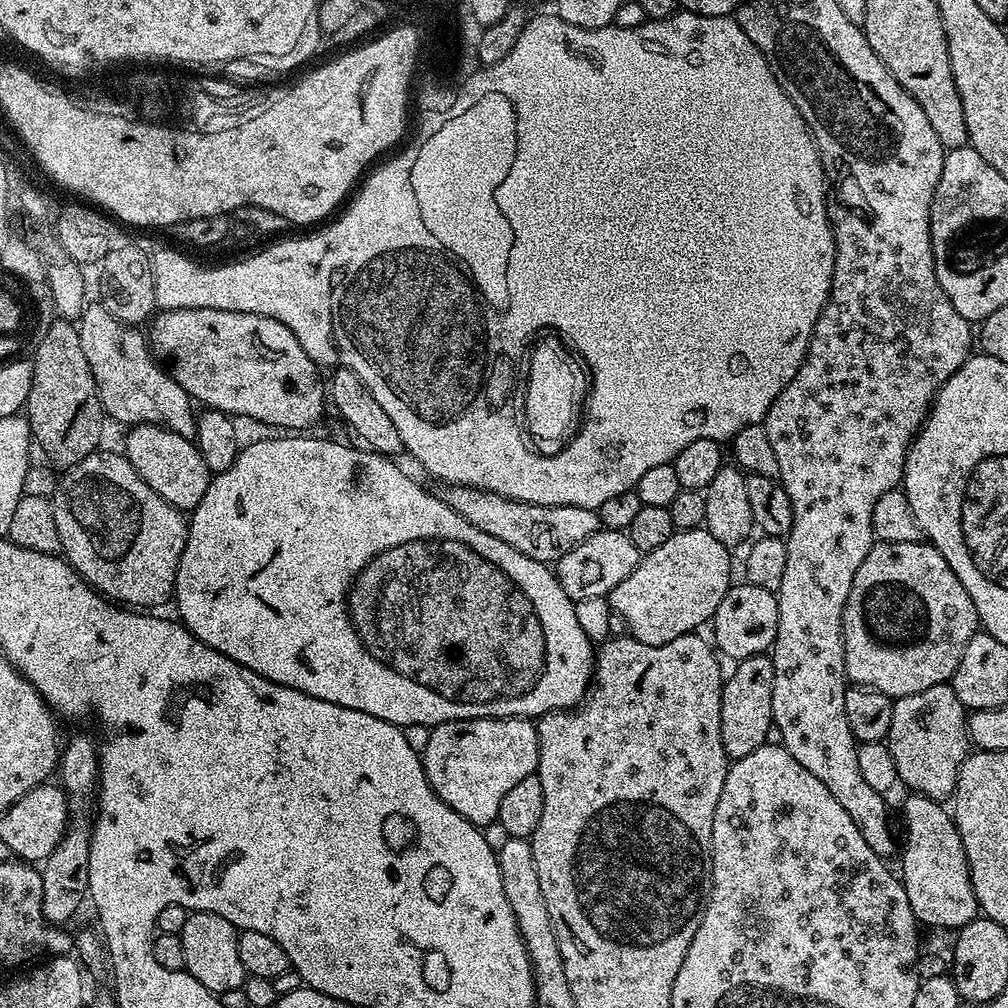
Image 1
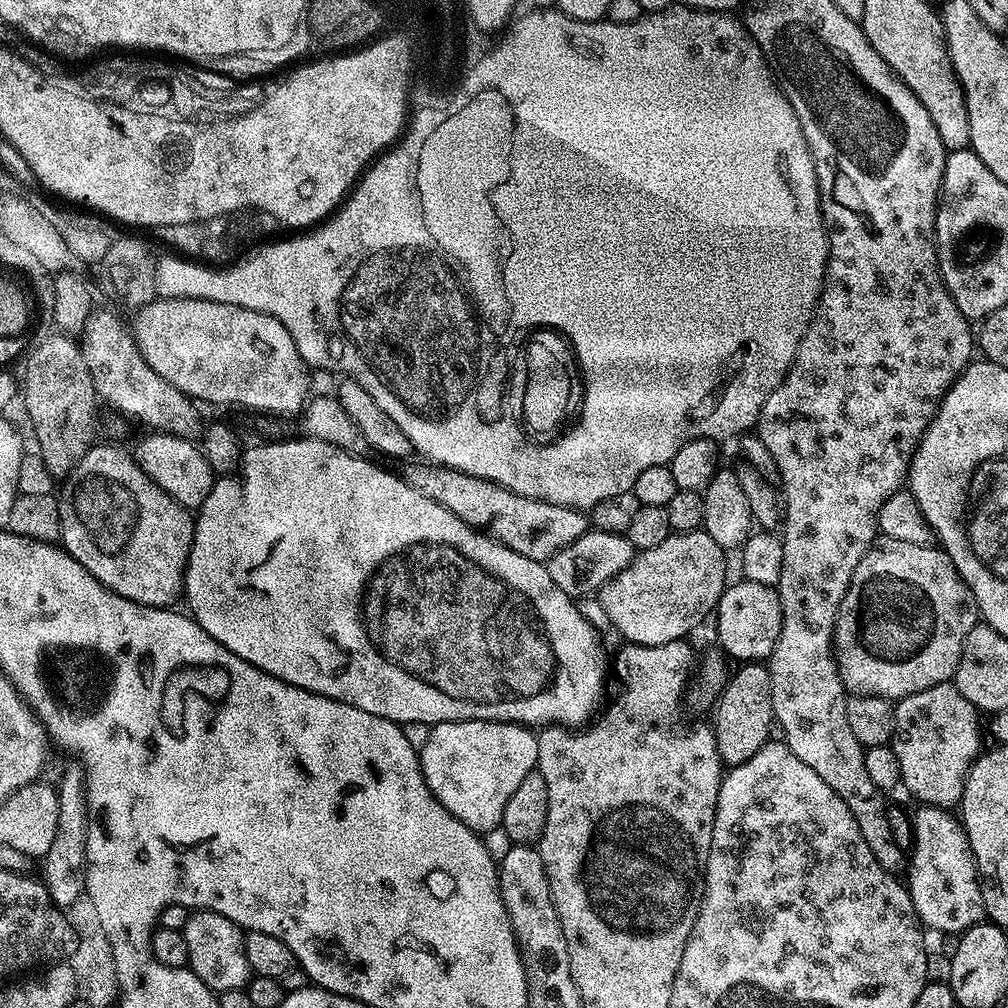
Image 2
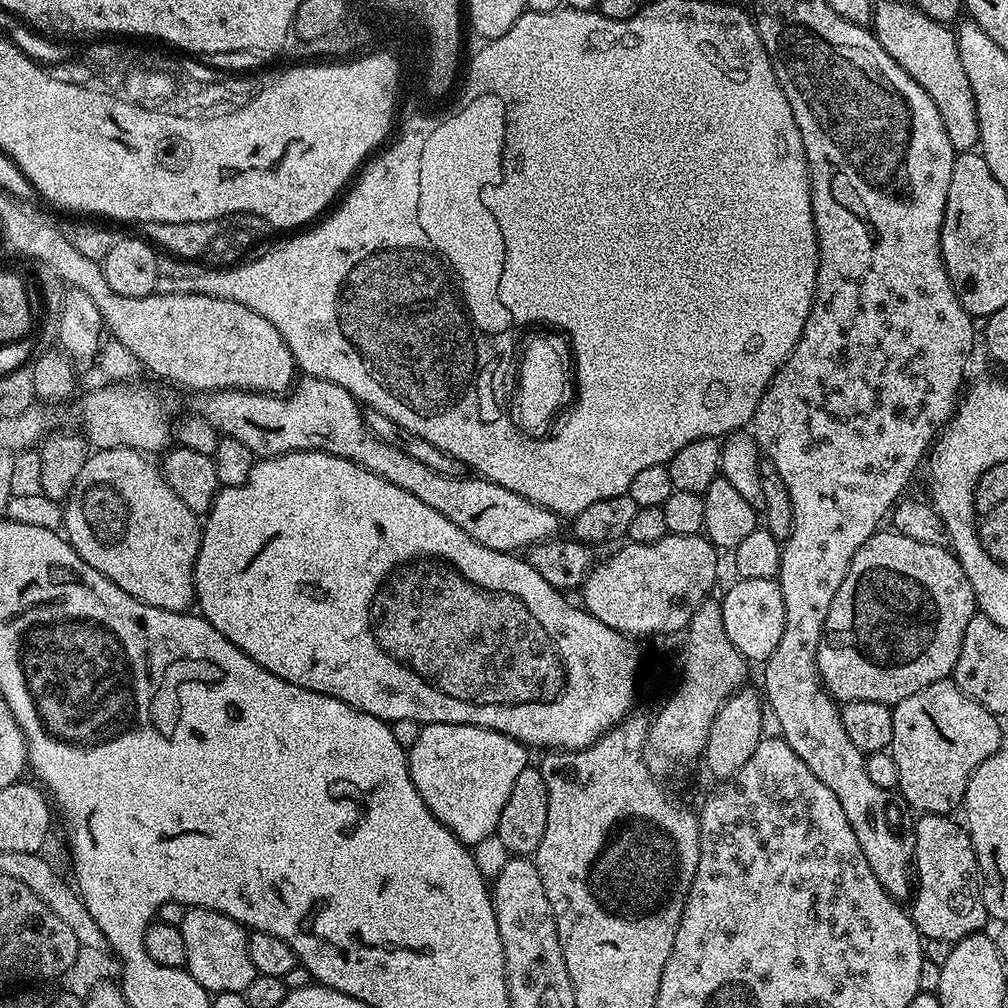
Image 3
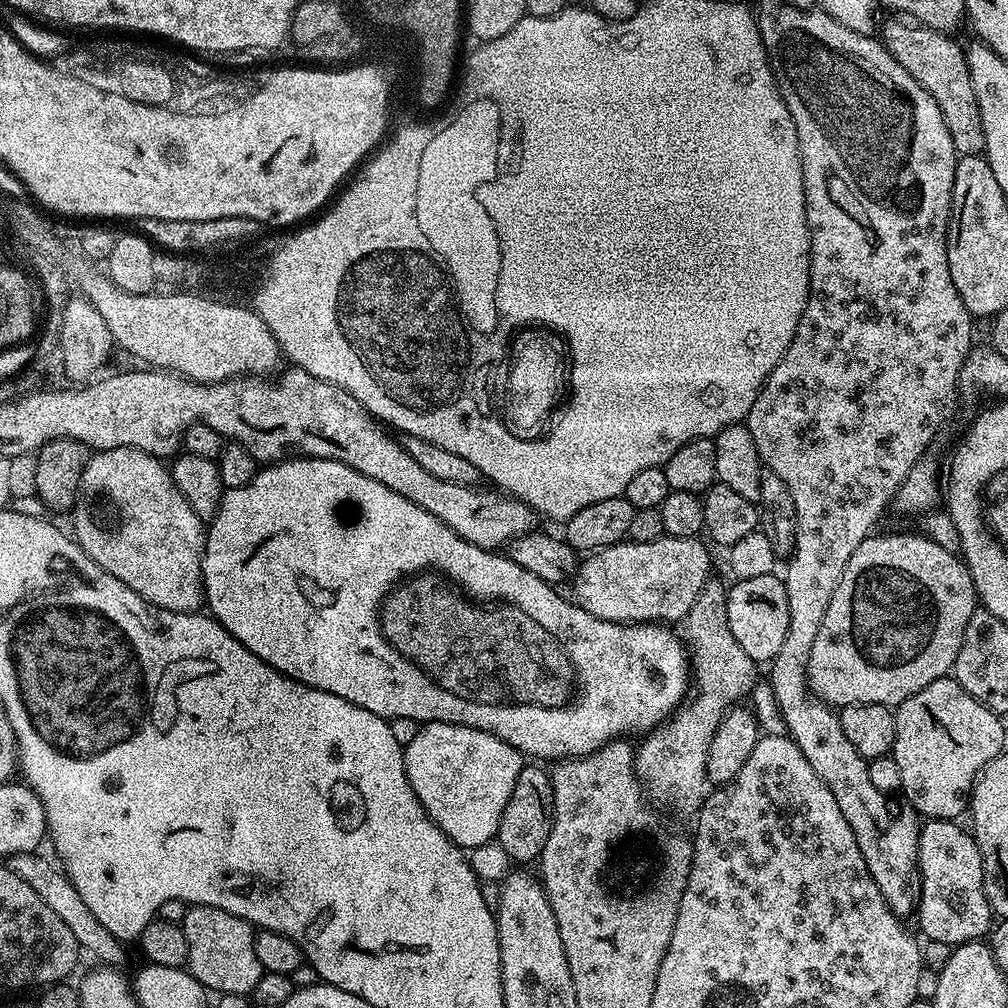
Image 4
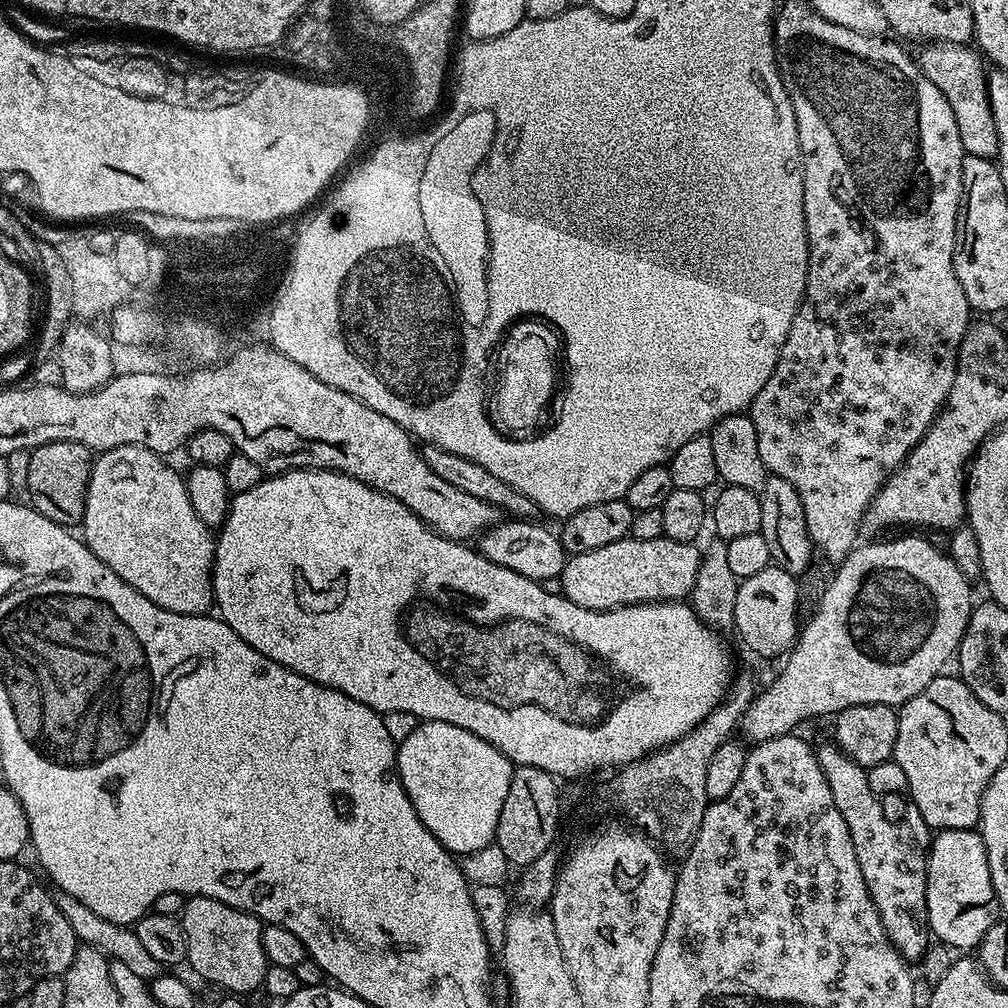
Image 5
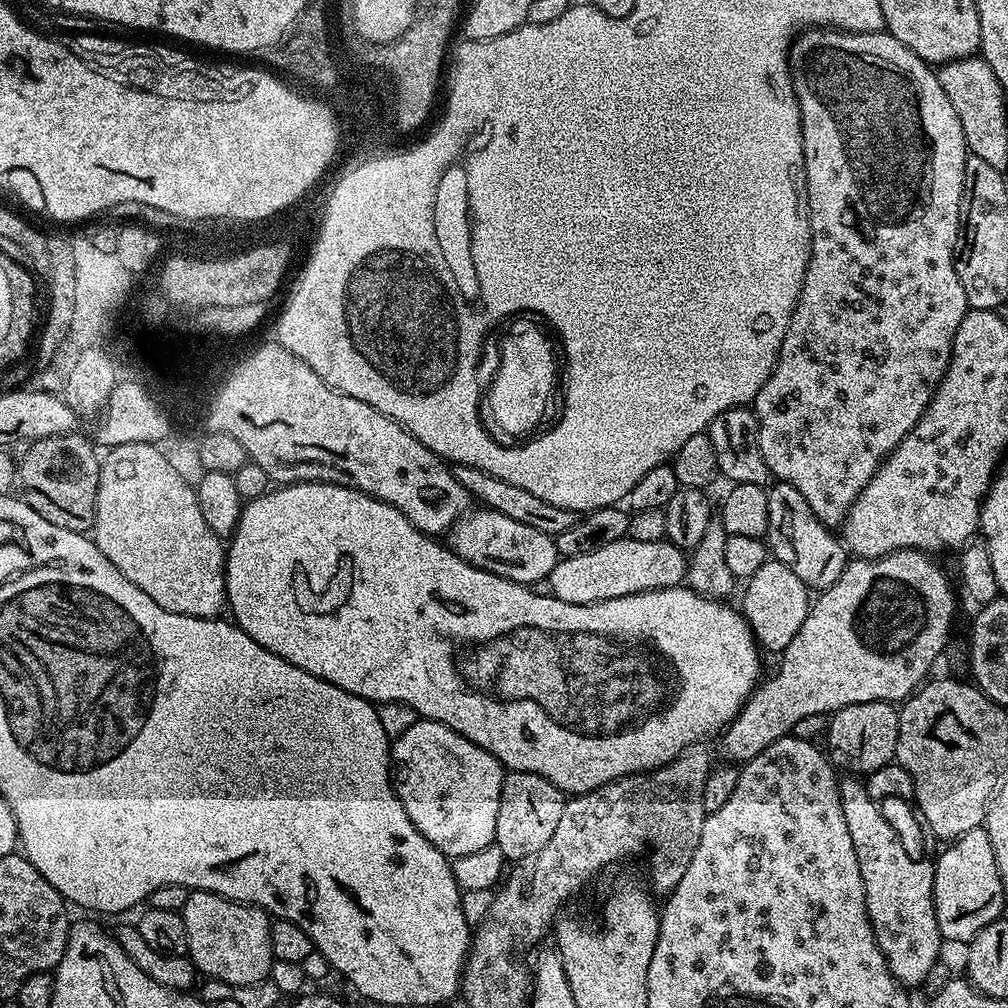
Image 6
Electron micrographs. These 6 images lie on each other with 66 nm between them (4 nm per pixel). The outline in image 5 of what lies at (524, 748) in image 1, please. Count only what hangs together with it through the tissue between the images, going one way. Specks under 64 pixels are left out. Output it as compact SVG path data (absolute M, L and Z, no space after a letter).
M425 720L417 723L414 734L399 741L396 750L396 773L422 826L426 826L426 830L430 830L430 834L442 842L444 849L460 858L482 850L495 841L502 802L506 802L506 790L510 790L513 771L514 765L506 758L506 754L490 746L490 742L470 734L470 730L462 730L462 726L450 726L450 722Z

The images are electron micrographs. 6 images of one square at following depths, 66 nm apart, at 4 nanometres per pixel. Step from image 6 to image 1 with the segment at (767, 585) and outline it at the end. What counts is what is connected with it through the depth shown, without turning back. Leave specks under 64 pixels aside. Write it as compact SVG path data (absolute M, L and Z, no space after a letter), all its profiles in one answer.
M747 582L739 584L729 588L726 598L722 598L715 616L710 621L710 629L712 628L713 634L716 635L715 647L721 653L724 651L732 662L765 655L776 641L778 630L777 593Z

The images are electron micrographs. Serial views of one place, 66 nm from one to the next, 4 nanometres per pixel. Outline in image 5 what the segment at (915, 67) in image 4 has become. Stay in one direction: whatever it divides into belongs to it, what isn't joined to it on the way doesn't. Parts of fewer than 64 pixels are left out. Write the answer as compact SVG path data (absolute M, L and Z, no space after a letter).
M928 42L918 55L922 74L942 90L942 98L950 102L954 110L954 122L958 122L958 138L969 156L992 160L998 150L998 130L994 130L994 114L990 110L986 64L975 47L962 44L938 44Z

